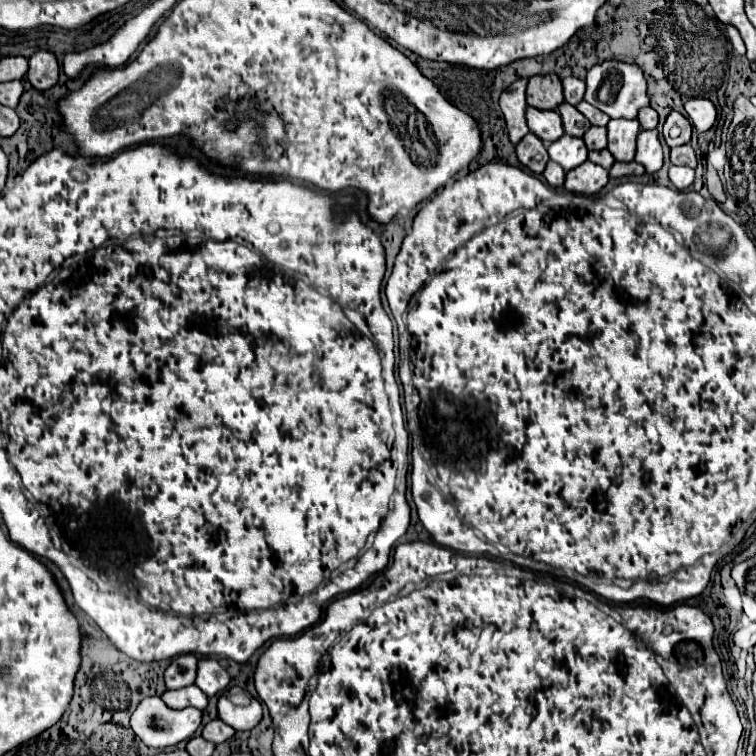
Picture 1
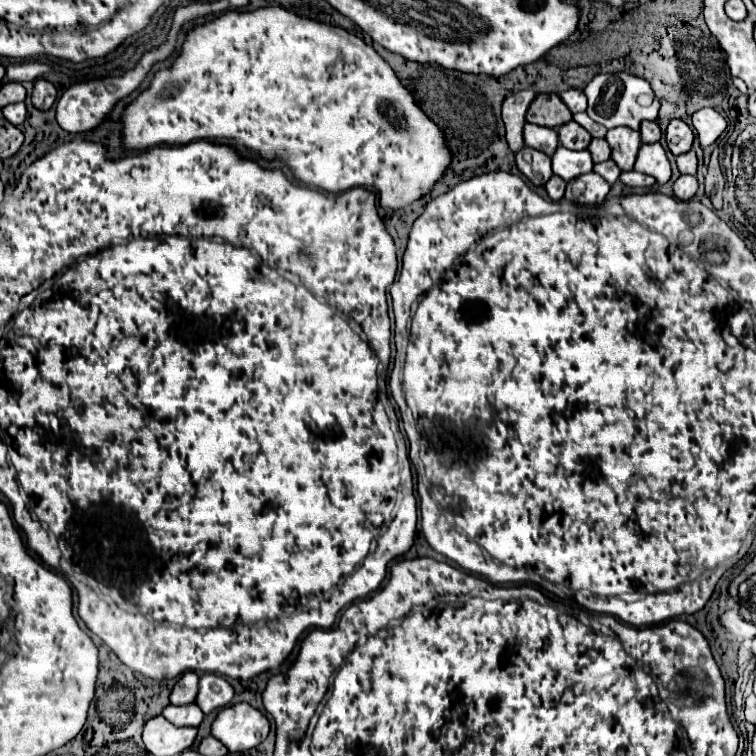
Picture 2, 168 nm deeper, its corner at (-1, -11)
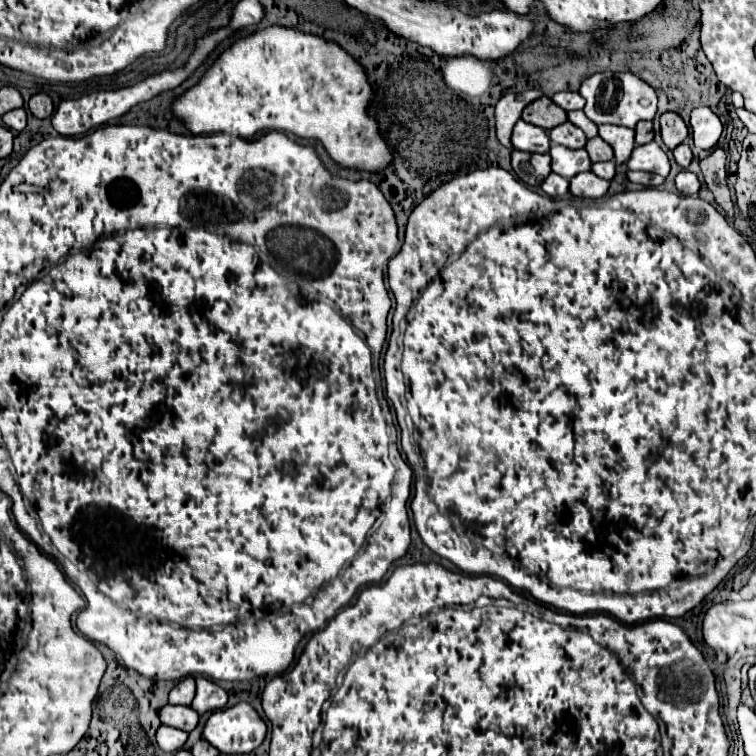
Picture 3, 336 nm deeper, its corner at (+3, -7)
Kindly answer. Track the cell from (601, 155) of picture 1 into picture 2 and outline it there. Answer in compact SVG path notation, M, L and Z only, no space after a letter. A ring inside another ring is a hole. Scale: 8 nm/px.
M606 160L606 162L600 162L600 164L594 164L594 172L600 174L608 184L614 184L620 176L620 168L612 162L612 160Z

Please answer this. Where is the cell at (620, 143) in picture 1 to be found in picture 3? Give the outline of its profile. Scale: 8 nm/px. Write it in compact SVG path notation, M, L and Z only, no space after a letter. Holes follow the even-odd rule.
M602 124L598 126L600 130L600 138L604 138L612 150L614 150L614 162L616 164L626 164L630 154L632 154L632 148L634 148L634 130L632 128L624 128L624 126L608 126L608 124Z

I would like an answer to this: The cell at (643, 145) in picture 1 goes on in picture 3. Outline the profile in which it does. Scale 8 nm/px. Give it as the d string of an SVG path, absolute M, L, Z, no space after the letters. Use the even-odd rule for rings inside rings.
M648 142L644 146L634 148L634 152L628 160L628 168L660 174L662 178L666 178L670 172L670 160L668 160L666 152L656 142Z

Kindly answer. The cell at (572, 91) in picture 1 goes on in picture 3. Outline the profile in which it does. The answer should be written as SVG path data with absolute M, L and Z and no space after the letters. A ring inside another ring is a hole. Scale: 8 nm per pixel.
M556 92L556 94L552 96L552 100L554 100L560 108L564 108L566 112L584 108L584 98L582 98L578 92Z

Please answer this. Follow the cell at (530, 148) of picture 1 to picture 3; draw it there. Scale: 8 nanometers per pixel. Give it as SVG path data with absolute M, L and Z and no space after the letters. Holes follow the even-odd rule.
M512 150L512 168L524 184L538 188L550 174L550 154L530 154Z

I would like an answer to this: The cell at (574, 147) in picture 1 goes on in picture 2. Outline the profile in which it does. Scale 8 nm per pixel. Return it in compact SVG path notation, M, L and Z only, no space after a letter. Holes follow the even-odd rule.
M558 146L558 150L554 152L552 156L552 168L554 168L554 174L564 178L566 182L582 176L582 174L588 174L592 172L592 158L590 158L590 152L588 150L568 150L564 146Z

